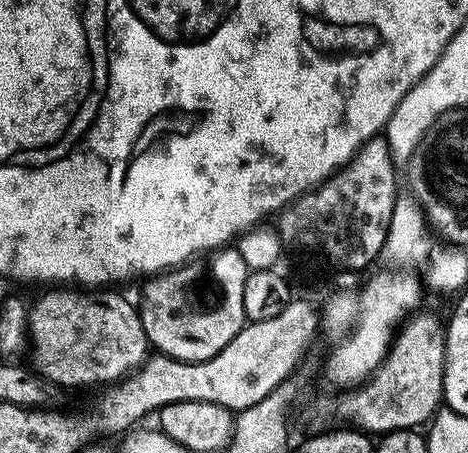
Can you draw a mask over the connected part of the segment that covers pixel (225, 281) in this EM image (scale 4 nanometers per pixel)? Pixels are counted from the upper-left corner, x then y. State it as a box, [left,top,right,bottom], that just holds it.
[139,247,248,361]

